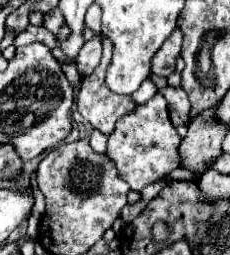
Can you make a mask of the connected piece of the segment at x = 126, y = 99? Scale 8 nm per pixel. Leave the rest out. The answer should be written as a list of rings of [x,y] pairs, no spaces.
[[[106,37],[102,38],[102,44],[101,62],[98,68],[82,82],[76,98],[76,110],[96,130],[110,136],[117,120],[126,115],[126,112],[132,112],[136,104],[130,100],[130,96],[118,96],[106,86],[104,79],[111,62],[113,44]]]

